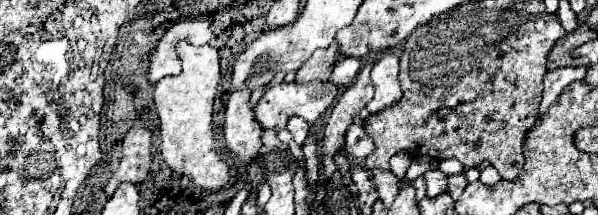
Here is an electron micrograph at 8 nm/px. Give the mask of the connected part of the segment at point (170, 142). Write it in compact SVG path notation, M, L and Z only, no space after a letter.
M185 41L177 43L177 55L179 55L179 59L183 61L183 71L181 71L179 75L163 77L163 79L155 85L155 97L153 97L153 99L155 99L155 111L157 111L157 117L159 117L159 123L161 123L161 125L159 125L159 131L161 131L161 157L163 157L163 161L171 167L171 171L189 177L197 189L203 189L203 191L219 191L219 189L229 181L229 167L227 167L227 161L223 159L223 155L219 155L221 149L219 149L219 145L217 145L215 139L213 139L213 123L211 123L215 87L217 87L217 83L219 83L219 55L217 55L217 53L191 53L191 45L189 45L189 53L187 53L187 43L185 43Z

